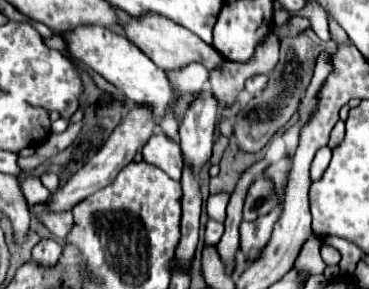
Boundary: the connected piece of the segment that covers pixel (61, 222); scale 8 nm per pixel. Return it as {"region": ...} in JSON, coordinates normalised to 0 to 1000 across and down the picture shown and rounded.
{"region":[[[95,709],[89,730],[95,730],[95,737],[111,751],[111,765],[138,792],[138,806],[144,806],[154,827],[165,827],[165,834],[182,827],[182,813],[192,806],[192,792],[198,792],[198,779],[203,779],[203,765],[198,765],[198,751],[192,751],[192,730],[133,737],[133,730],[122,730],[122,709]]]}

